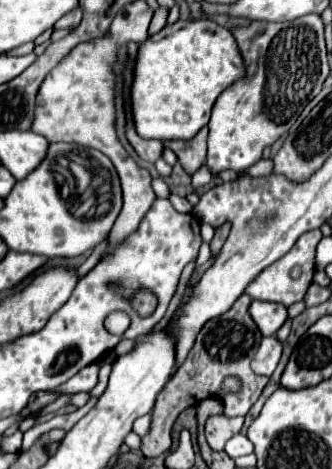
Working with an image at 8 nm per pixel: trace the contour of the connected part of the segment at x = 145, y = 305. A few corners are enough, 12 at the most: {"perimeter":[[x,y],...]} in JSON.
{"perimeter":[[149,289],[131,293],[129,301],[141,317],[151,315],[157,297]]}

